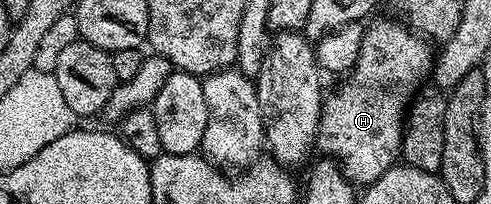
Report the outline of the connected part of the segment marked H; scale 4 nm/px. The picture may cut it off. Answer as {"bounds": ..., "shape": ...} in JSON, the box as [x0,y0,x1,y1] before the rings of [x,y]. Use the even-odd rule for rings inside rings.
{"bounds":[317,17,433,188],"shape":[[[390,17],[391,19],[379,19],[372,27],[368,26],[363,33],[361,41],[361,53],[357,57],[354,70],[350,72],[342,80],[344,82],[336,89],[335,92],[328,94],[323,101],[323,109],[319,114],[319,128],[317,130],[317,147],[323,150],[324,156],[330,157],[343,168],[345,177],[350,183],[358,185],[360,188],[367,187],[373,181],[377,181],[382,175],[388,171],[390,167],[396,166],[397,160],[400,158],[403,149],[403,128],[405,126],[405,112],[408,110],[409,104],[412,102],[413,94],[411,93],[418,87],[419,82],[423,78],[430,76],[433,71],[433,50],[432,44],[424,39],[421,35],[416,35],[410,27],[404,25],[398,18]]]}

